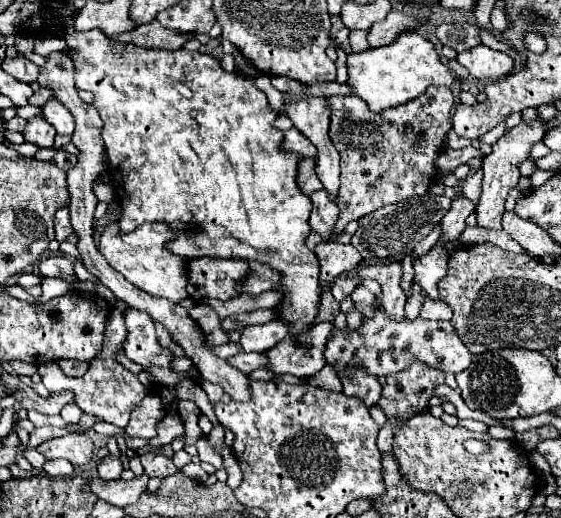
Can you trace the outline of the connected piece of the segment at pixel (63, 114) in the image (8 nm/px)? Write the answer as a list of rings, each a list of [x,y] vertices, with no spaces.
[[[48,99],[44,105],[42,105],[42,113],[44,113],[44,119],[54,125],[56,133],[60,135],[72,135],[74,131],[74,119],[70,115],[70,111],[58,103],[58,99]]]

